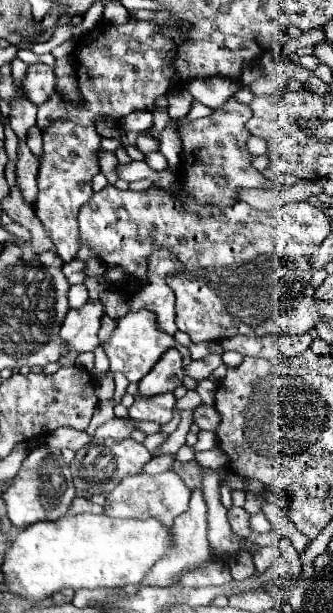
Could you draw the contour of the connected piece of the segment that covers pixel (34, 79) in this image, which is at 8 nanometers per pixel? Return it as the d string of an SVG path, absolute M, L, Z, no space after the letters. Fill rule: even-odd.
M33 64L33 66L29 66L21 84L23 84L27 98L39 106L39 104L47 102L49 96L55 92L53 68L45 66L45 64Z

